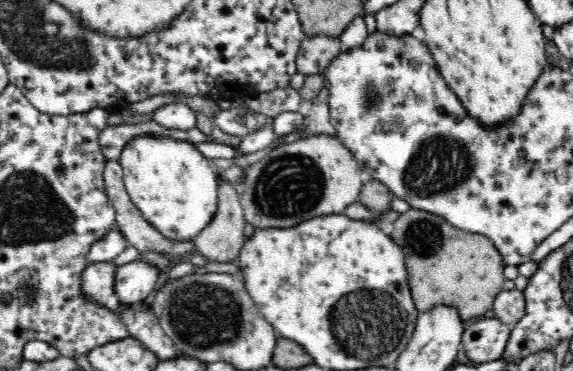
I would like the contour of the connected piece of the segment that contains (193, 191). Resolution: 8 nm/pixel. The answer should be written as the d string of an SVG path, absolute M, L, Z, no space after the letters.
M141 133L123 145L118 162L123 169L124 186L131 201L141 210L150 225L169 239L193 239L209 225L217 211L217 170L212 160L201 154L194 143L169 137Z

